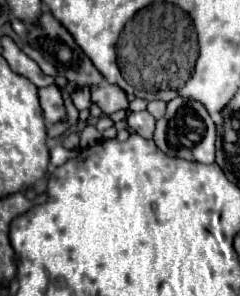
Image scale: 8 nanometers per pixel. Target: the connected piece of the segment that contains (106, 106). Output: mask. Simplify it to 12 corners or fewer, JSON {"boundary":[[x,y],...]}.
{"boundary":[[108,82],[92,88],[104,114],[128,108],[126,92]]}

